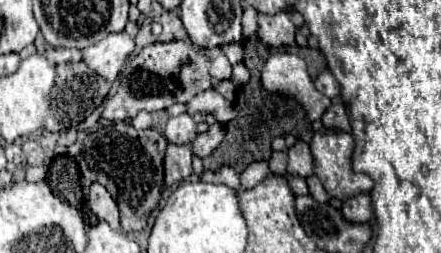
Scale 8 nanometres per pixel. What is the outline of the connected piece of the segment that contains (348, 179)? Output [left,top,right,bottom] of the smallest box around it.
[310,128,374,200]

